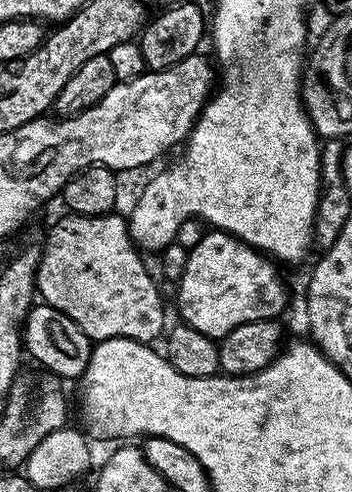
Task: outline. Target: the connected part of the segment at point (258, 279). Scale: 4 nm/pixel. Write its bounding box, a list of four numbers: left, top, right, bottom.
[176,229,288,339]

